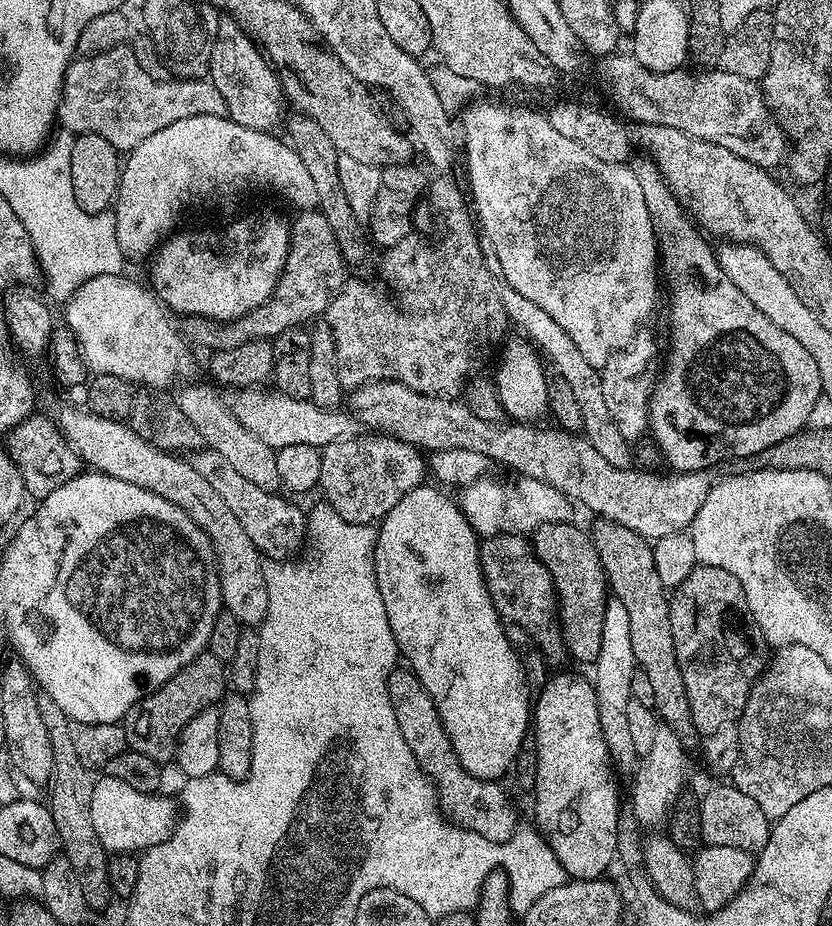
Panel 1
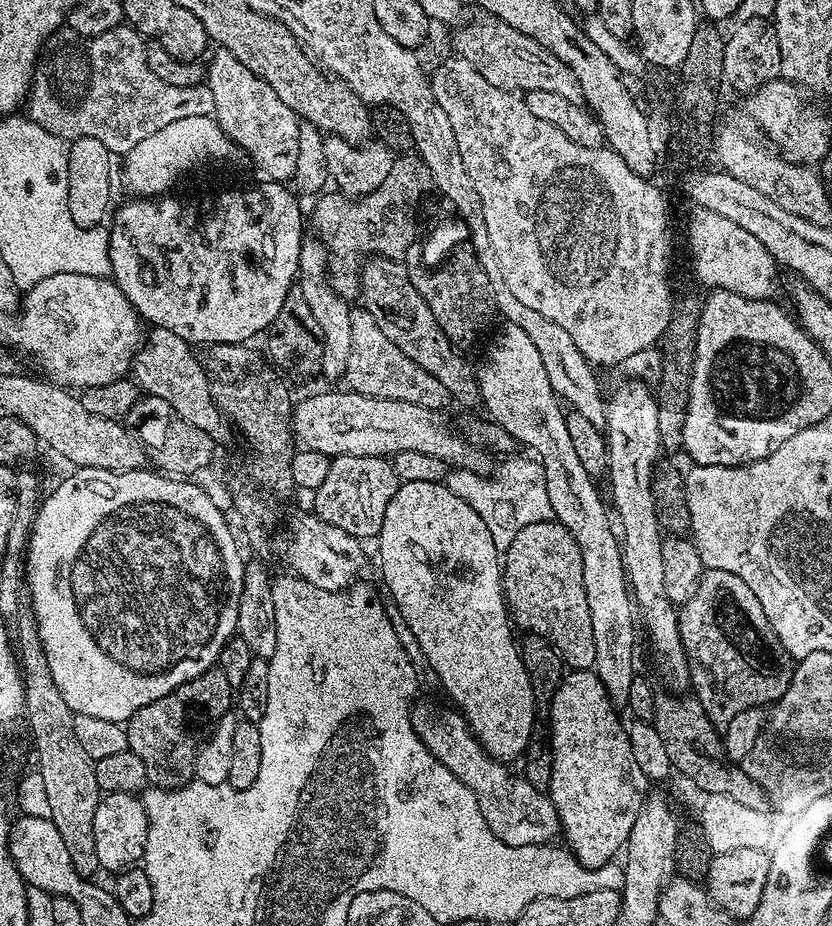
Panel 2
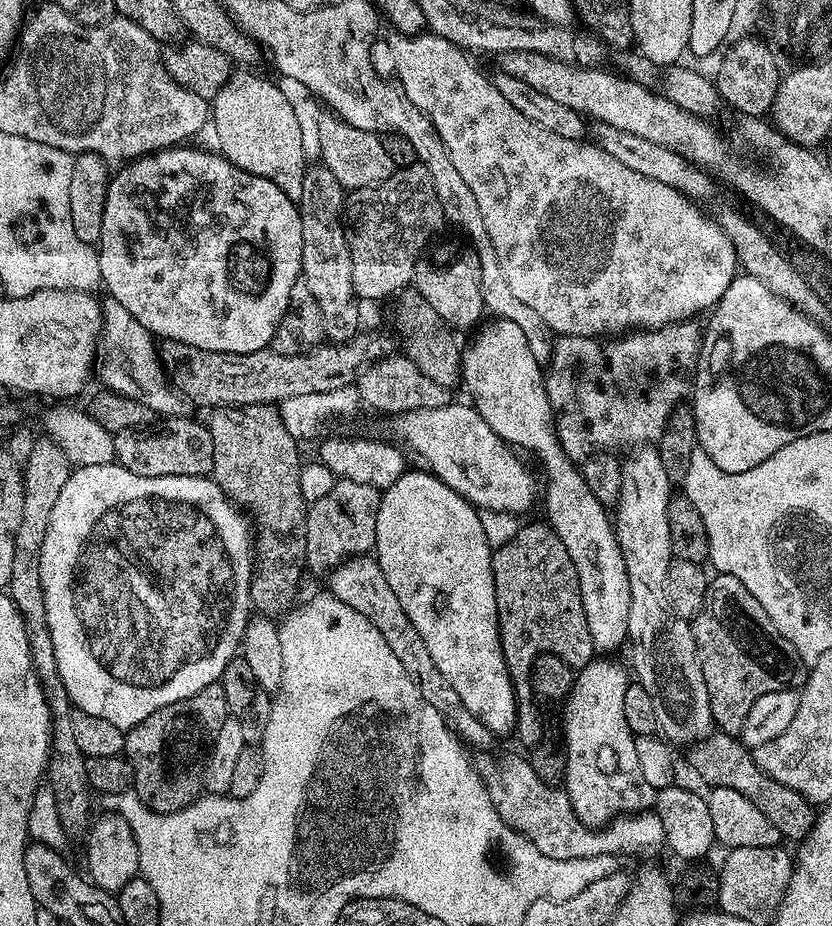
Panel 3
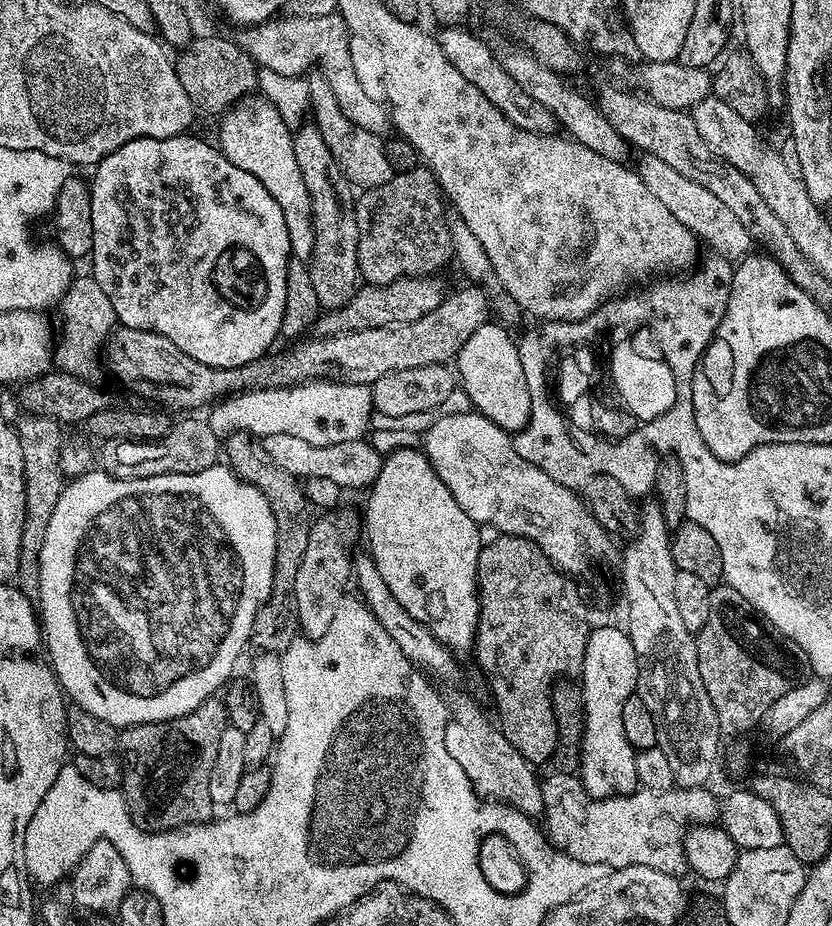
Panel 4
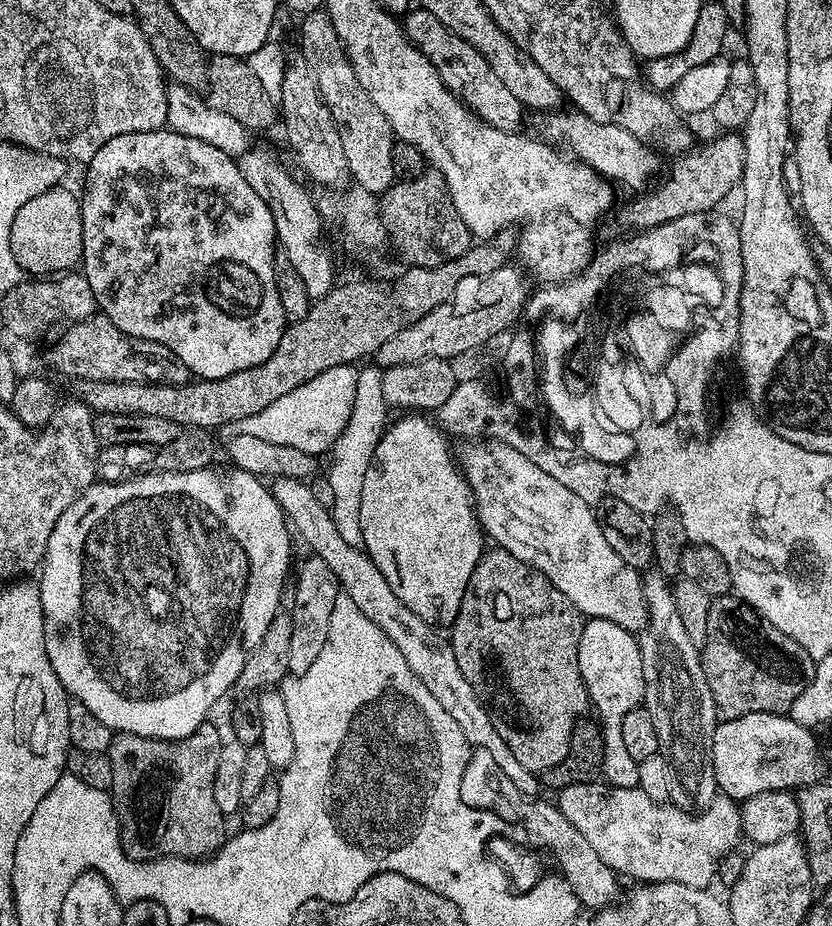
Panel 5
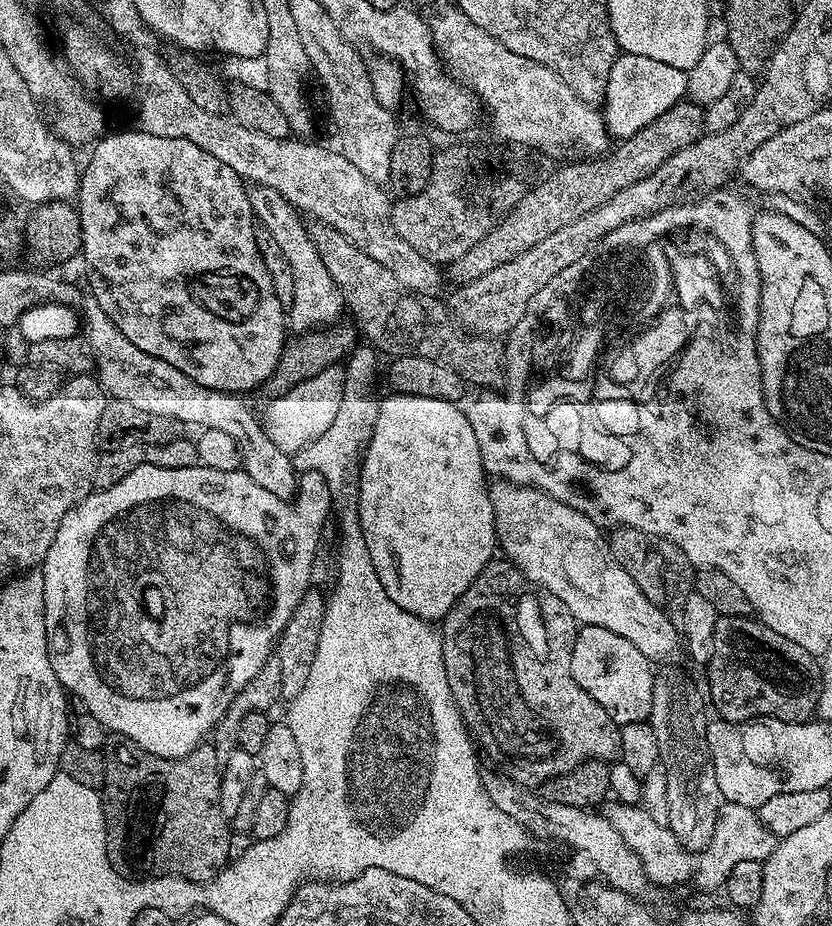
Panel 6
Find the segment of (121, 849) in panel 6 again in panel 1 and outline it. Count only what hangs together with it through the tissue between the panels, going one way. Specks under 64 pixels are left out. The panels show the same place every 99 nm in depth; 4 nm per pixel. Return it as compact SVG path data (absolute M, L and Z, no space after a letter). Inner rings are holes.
M205 651L194 662L190 662L174 678L170 678L161 688L147 693L124 715L122 721L124 733L131 751L146 754L146 758L154 758L161 766L167 765L176 754L180 744L180 736L185 726L198 713L207 708L219 705L226 695L226 664L213 652Z

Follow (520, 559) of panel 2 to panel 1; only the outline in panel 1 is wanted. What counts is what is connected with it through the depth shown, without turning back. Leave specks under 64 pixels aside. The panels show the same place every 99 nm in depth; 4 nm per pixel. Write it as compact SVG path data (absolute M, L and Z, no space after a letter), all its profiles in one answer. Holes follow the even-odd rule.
M543 524L535 529L530 543L546 570L550 570L550 578L556 587L560 633L564 635L569 657L592 666L602 645L603 615L606 614L610 589L591 535L572 524Z

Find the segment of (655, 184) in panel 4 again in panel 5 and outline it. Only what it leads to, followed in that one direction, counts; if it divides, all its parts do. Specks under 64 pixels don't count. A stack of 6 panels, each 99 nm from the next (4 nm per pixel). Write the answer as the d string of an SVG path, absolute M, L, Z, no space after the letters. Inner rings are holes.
M552 110L545 115L548 117L544 120L542 136L548 144L567 150L575 159L590 165L609 181L636 188L632 190L643 189L649 183L647 180L659 170L661 157L649 145L634 138L630 130L622 130L622 126L594 122L594 118L590 118L587 112L564 111Z

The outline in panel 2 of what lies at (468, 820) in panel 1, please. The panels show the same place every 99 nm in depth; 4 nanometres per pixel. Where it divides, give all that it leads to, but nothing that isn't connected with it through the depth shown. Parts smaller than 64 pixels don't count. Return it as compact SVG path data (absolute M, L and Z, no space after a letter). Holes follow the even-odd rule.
M440 704L411 705L412 729L414 734L474 794L486 826L506 846L530 846L531 844L551 845L552 840L561 835L560 819L552 805L547 791L530 786L523 775L511 772L507 763L494 759L476 740L475 734L468 728L459 711L453 707L443 708Z

